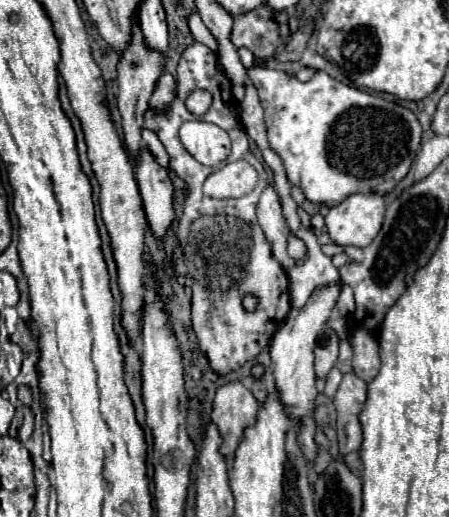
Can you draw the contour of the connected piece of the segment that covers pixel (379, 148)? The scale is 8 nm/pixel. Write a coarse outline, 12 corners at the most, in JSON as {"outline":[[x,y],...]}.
{"outline":[[266,67],[270,147],[306,199],[388,193],[412,111],[324,71]]}

